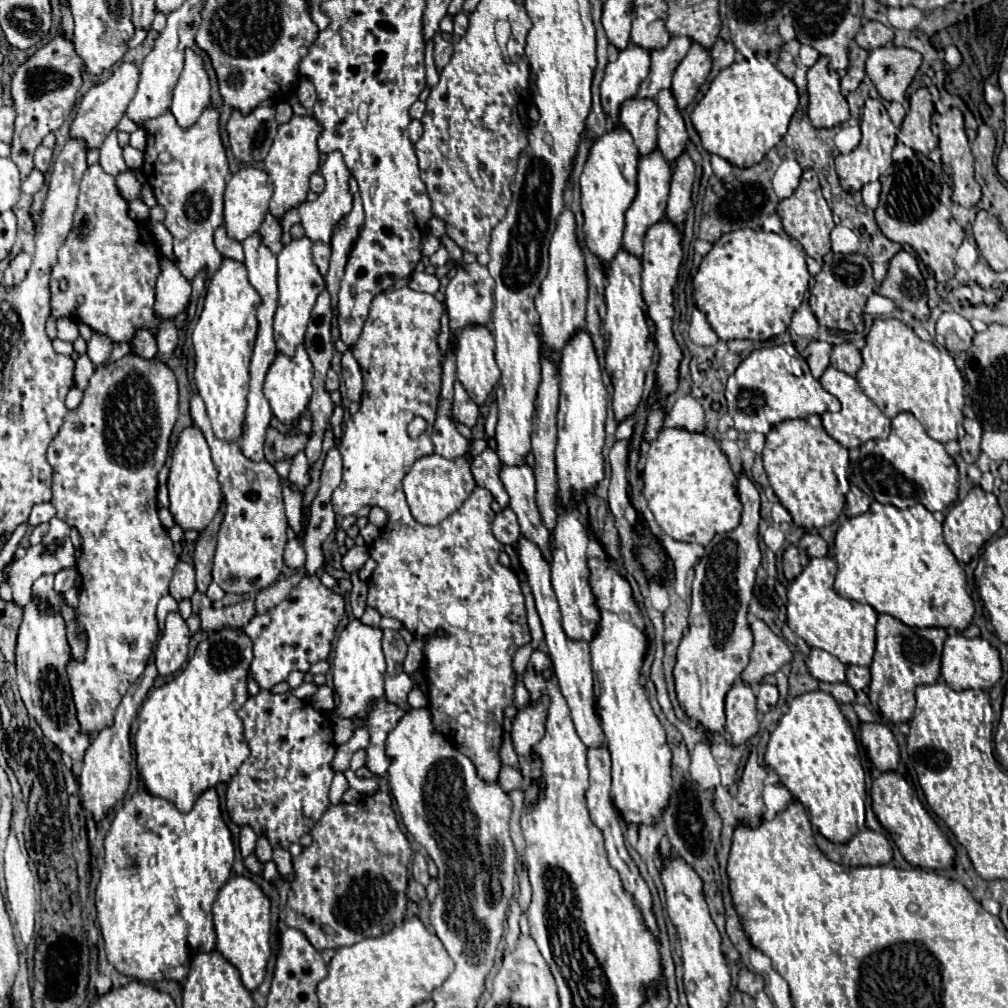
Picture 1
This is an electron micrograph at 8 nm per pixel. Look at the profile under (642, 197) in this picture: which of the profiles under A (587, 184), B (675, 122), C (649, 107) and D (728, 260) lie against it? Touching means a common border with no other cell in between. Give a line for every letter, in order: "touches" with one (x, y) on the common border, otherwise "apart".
A: touches (631, 201)
B: touches (663, 157)
C: touches (649, 153)
D: apart

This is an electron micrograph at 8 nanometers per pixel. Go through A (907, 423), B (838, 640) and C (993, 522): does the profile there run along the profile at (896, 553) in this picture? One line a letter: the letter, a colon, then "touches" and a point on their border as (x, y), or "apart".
A: touches (906, 507)
B: touches (843, 596)
C: touches (949, 546)

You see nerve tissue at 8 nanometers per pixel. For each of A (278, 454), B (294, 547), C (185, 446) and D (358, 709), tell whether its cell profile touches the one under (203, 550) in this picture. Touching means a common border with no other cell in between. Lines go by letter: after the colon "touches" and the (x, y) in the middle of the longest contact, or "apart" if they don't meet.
A: apart
B: apart
C: touches (211, 521)
D: apart

